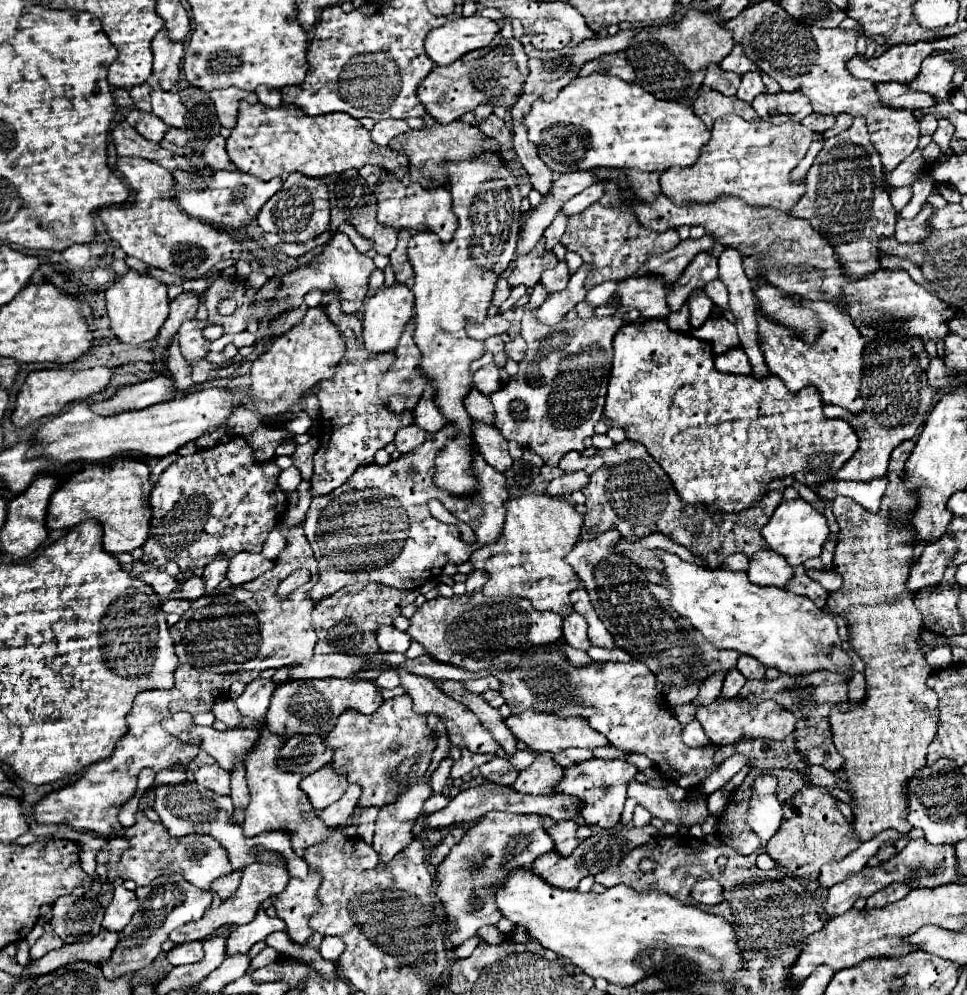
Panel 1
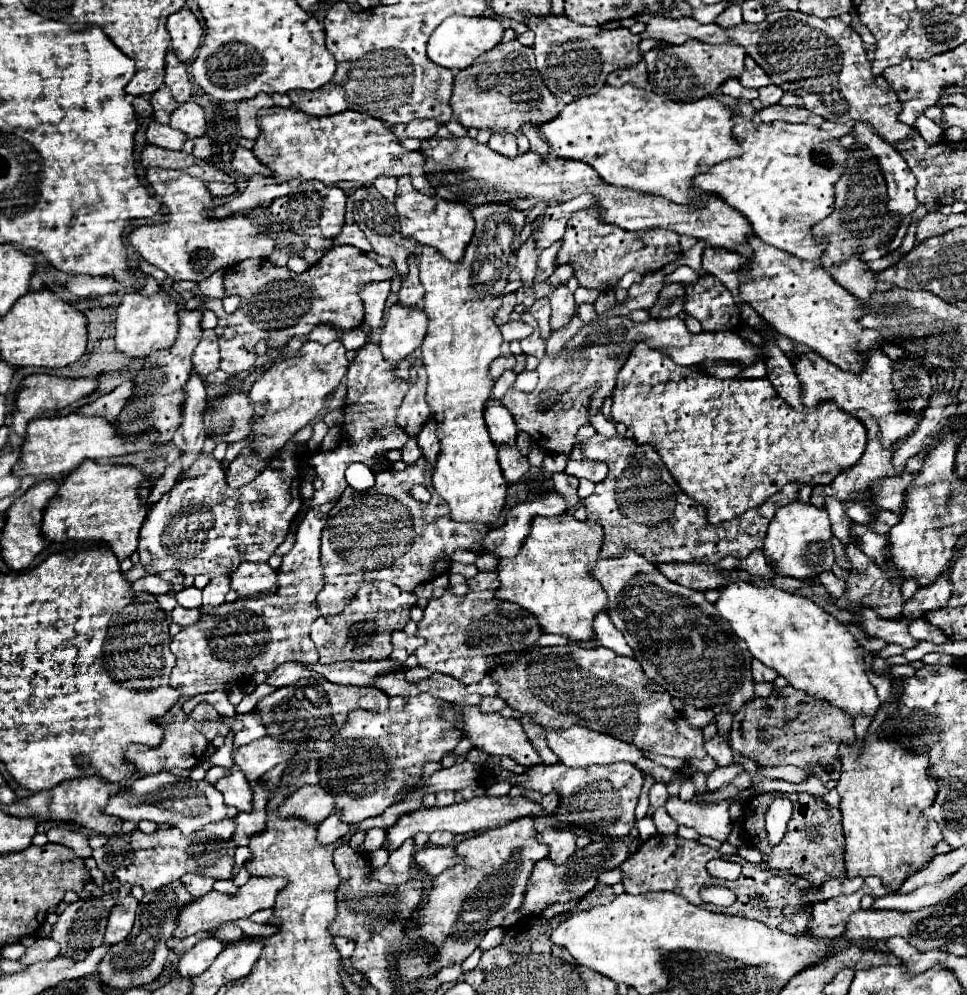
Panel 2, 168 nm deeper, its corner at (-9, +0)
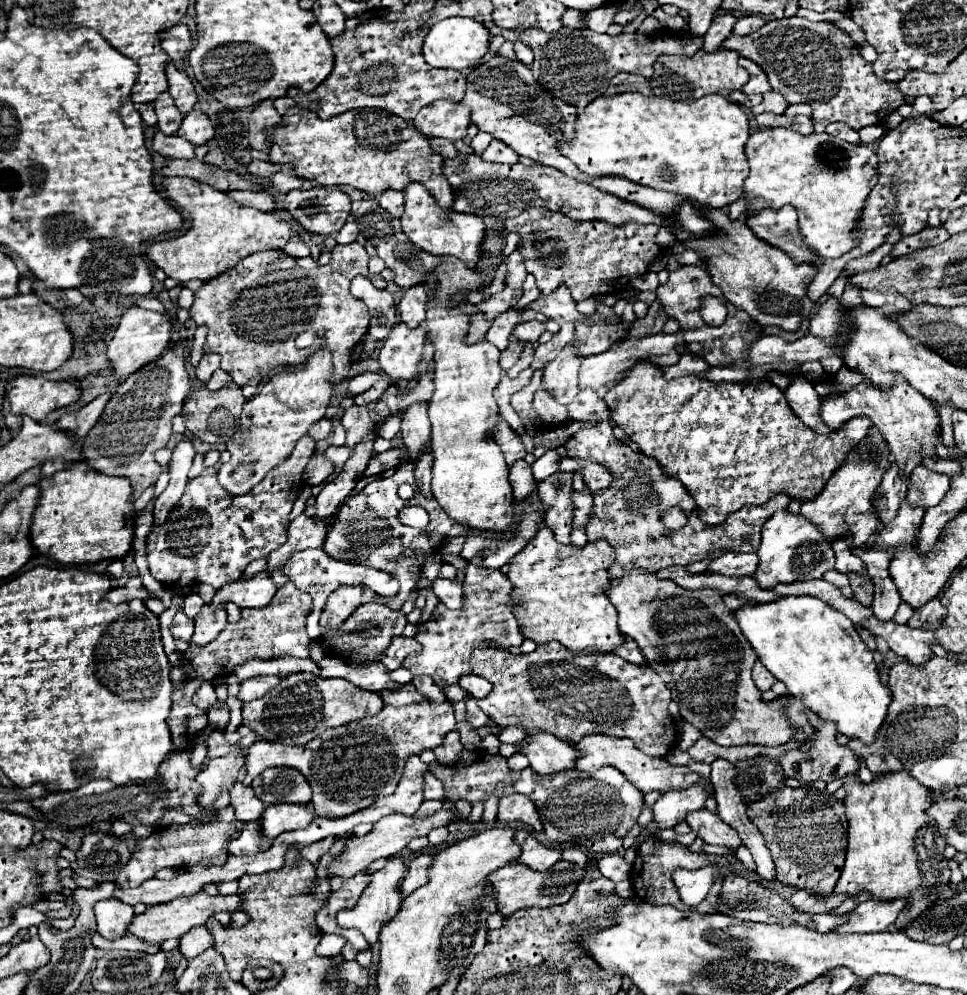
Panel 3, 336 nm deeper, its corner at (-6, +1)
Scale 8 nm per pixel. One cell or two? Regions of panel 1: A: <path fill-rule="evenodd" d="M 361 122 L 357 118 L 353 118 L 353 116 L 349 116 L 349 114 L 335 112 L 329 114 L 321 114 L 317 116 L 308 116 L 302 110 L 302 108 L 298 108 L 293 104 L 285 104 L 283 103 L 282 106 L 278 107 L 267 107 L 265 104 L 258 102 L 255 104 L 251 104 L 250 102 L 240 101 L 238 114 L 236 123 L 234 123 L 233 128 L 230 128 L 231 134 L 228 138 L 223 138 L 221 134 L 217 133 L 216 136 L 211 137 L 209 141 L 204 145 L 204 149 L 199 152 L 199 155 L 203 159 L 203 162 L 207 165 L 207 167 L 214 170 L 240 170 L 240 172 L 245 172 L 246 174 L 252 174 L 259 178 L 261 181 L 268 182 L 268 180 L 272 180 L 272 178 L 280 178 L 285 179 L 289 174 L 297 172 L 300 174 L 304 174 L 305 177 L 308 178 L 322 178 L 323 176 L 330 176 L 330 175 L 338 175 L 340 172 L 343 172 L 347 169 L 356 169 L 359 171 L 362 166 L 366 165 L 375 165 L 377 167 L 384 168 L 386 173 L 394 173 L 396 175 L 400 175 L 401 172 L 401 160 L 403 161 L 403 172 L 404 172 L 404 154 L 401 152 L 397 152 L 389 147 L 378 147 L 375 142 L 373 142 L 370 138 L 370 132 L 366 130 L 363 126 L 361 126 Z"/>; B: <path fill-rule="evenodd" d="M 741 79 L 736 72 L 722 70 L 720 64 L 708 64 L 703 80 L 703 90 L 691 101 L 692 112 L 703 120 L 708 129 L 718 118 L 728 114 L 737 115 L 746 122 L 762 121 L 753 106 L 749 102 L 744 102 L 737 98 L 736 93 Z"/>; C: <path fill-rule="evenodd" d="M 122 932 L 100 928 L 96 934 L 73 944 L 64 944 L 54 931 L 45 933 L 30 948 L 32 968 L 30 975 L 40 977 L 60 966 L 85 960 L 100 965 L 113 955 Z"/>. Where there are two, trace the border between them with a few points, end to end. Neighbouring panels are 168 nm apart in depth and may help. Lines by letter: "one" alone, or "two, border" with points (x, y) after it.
A: two, border (226, 138), (225, 153), (235, 168)
B: two, border (705, 89), (715, 89), (724, 95), (735, 95)
C: two, border (64, 945), (48, 951), (32, 960)

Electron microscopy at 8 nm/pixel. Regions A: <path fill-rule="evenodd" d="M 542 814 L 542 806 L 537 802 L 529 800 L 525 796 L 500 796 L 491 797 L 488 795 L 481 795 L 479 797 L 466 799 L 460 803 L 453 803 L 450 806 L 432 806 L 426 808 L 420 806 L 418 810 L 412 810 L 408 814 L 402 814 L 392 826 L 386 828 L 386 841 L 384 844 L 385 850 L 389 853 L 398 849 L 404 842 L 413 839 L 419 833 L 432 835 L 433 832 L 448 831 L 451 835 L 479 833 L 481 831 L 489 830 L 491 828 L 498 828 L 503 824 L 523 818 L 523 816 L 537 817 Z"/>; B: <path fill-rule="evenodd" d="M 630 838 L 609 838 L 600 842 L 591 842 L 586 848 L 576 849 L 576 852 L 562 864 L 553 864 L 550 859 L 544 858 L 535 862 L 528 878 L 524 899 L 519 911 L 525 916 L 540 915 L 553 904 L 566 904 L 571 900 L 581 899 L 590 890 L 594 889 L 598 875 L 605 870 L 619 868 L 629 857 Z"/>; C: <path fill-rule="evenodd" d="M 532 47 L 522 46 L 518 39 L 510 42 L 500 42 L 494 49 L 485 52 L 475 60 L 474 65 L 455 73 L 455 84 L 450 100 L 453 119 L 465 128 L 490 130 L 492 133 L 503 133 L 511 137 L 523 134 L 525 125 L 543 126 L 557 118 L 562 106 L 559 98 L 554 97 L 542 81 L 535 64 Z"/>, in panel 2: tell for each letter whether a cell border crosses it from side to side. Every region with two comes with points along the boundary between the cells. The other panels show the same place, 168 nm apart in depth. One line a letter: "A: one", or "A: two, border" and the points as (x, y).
A: one
B: one
C: one

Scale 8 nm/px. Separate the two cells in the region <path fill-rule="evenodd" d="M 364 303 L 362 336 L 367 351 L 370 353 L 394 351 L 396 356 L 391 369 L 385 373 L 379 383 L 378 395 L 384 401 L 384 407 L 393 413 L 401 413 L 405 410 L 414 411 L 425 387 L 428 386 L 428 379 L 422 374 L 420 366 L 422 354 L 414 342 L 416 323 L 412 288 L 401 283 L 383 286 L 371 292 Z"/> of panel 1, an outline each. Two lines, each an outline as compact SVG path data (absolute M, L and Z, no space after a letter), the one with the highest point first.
M395 283L392 286L383 286L371 292L364 300L362 336L365 347L370 353L391 352L397 347L403 327L414 317L414 295L412 288L405 284Z
M410 317L409 322L406 322L406 326L402 329L397 347L394 350L396 360L379 383L378 395L384 401L384 407L387 407L393 413L401 413L405 410L414 411L423 391L425 391L425 387L428 386L428 379L422 374L420 366L422 354L414 342L415 325L415 317Z

